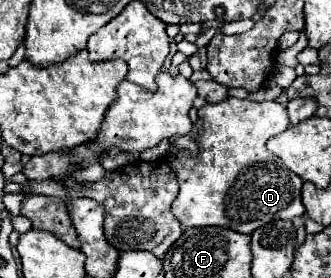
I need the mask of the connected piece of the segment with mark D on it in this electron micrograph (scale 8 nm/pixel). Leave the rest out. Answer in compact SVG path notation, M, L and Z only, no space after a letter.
M228 97L216 105L206 103L198 109L198 155L178 155L172 159L172 167L178 175L180 193L172 205L172 213L184 227L228 227L240 233L254 233L258 227L272 219L294 219L304 215L304 205L300 199L302 179L284 167L284 163L268 153L266 141L272 135L286 131L290 125L286 107L278 101L252 101Z

